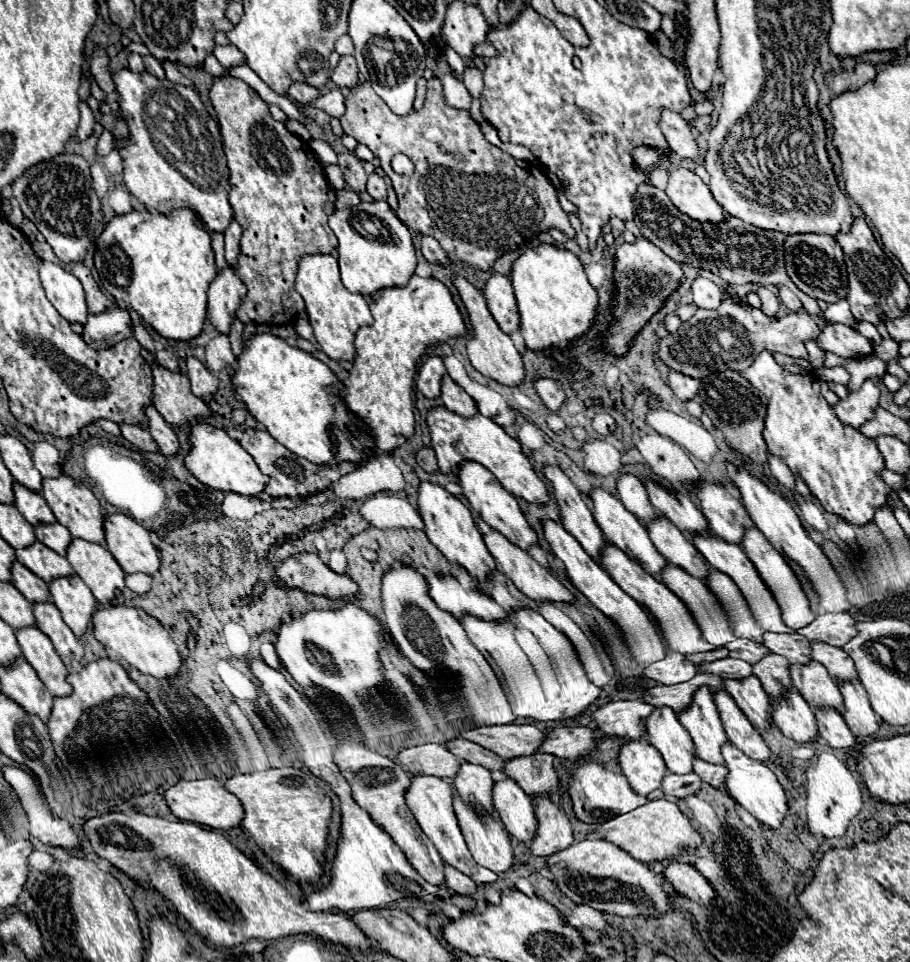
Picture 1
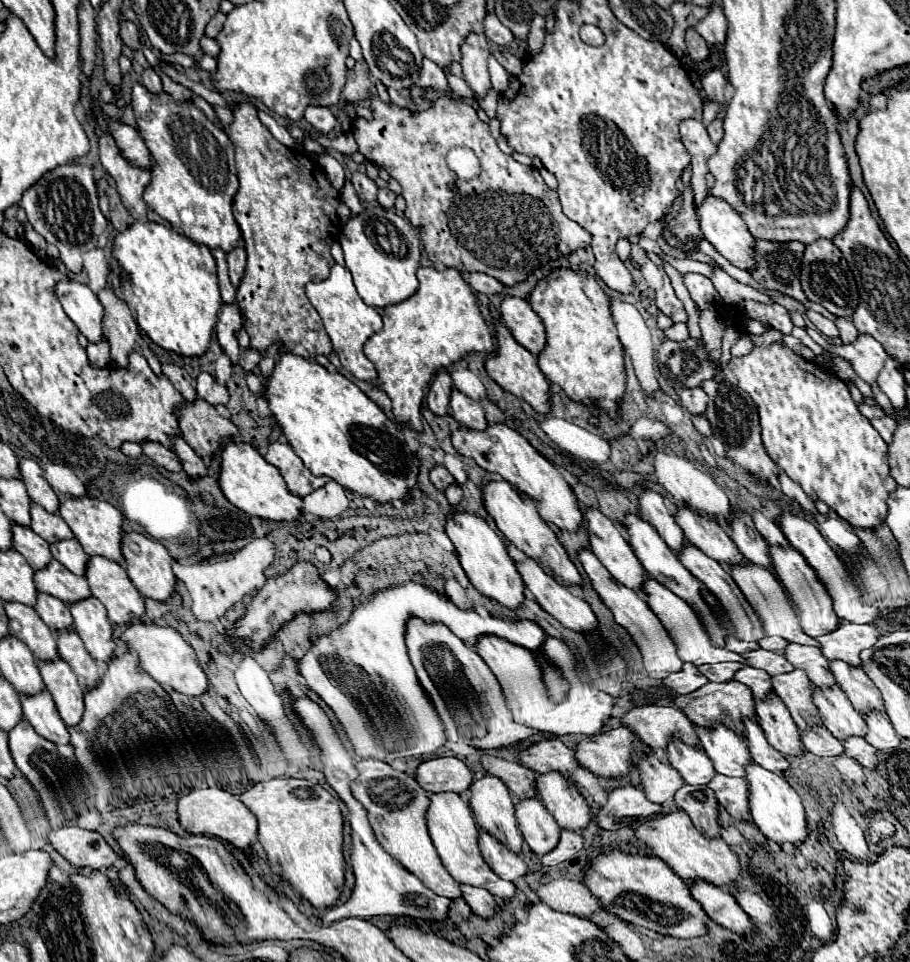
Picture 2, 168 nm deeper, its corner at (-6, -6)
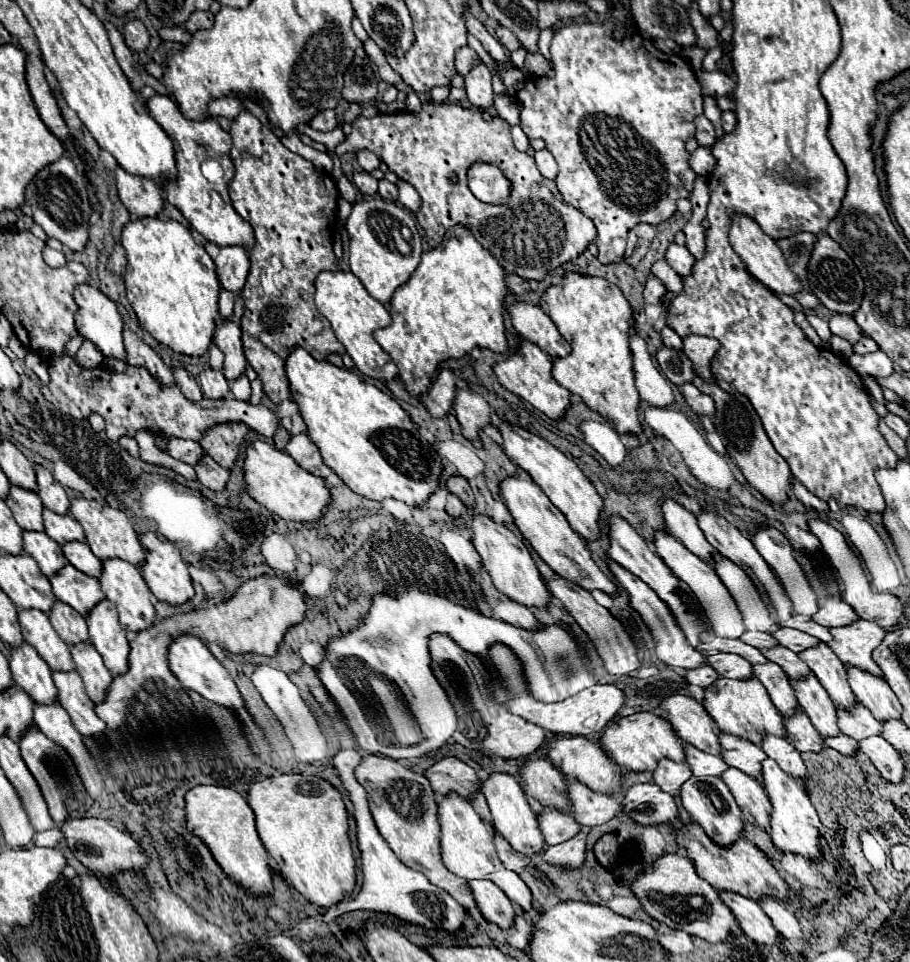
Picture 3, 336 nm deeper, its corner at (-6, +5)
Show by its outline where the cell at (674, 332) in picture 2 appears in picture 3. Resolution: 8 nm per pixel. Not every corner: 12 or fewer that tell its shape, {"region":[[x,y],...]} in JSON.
{"region":[[670,327],[662,329],[664,347],[682,349],[680,339]]}

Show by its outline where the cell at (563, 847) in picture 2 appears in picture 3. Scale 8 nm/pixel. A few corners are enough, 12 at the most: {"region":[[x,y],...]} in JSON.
{"region":[[586,833],[544,851],[544,861],[556,867],[582,867]]}

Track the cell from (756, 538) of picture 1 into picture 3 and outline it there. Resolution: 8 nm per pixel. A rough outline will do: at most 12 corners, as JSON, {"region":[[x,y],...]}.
{"region":[[828,597],[812,619],[824,627],[858,621],[846,601]]}

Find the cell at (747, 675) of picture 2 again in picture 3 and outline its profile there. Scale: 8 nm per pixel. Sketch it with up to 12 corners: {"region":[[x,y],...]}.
{"region":[[754,665],[772,703],[784,717],[800,709],[780,665]]}

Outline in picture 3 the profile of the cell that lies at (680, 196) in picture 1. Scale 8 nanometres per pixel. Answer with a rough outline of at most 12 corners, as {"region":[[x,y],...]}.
{"region":[[734,217],[730,245],[748,271],[776,293],[802,281],[756,221]]}

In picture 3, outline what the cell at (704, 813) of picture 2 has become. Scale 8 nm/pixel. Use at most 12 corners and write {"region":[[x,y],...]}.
{"region":[[720,777],[680,789],[690,817],[720,847],[744,833],[742,811]]}

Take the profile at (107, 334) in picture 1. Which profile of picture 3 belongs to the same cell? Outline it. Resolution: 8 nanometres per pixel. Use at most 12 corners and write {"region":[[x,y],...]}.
{"region":[[84,341],[74,355],[76,363],[86,369],[100,367],[104,355]]}

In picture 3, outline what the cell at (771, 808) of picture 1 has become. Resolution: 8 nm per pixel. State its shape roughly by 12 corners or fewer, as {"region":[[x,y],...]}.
{"region":[[762,763],[782,853],[818,861],[820,819],[798,779]]}

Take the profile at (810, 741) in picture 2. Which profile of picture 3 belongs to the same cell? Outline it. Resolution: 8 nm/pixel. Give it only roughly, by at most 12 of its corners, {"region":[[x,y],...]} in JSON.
{"region":[[842,735],[824,739],[826,747],[846,757],[856,755],[858,741]]}

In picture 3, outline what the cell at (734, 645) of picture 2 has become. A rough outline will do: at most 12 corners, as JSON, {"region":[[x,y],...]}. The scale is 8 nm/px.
{"region":[[744,633],[744,643],[756,649],[776,647],[778,641],[770,633]]}

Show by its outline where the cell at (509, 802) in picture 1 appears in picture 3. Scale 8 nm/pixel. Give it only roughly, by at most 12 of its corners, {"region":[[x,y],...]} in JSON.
{"region":[[544,807],[538,823],[548,845],[582,831],[572,815]]}

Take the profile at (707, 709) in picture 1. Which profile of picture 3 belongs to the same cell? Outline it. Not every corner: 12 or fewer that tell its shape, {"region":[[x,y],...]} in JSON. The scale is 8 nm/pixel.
{"region":[[728,733],[720,735],[722,759],[756,779],[766,753]]}

